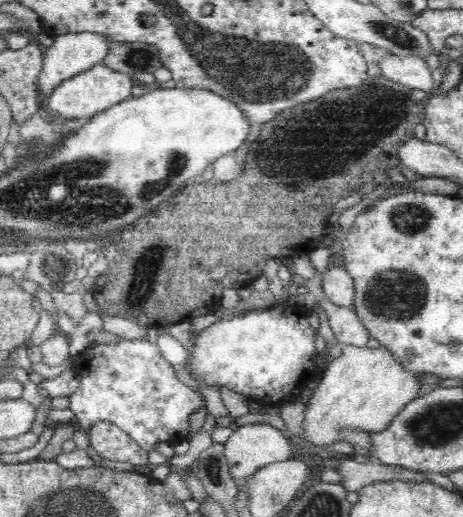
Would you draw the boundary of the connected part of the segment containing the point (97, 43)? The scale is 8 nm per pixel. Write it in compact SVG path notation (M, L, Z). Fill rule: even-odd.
M67 33L61 36L55 36L53 45L44 49L41 71L35 78L35 87L38 88L42 103L50 95L53 89L59 87L65 80L71 79L91 69L93 65L104 61L109 53L111 41L105 37L97 36L95 33Z

